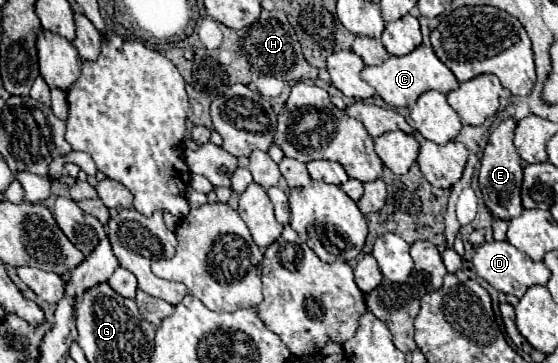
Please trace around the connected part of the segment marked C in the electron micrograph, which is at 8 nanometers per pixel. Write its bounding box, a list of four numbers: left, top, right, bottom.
[360,46,458,108]

